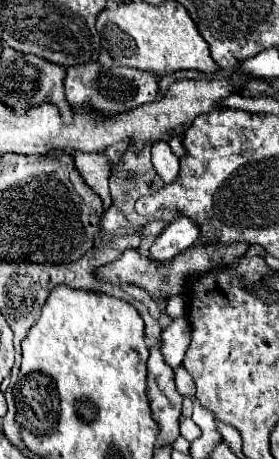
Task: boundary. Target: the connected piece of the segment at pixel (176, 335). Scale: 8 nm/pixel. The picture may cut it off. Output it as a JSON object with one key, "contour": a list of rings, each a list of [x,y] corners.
{"contour":[[[185,316],[177,318],[169,328],[165,328],[161,332],[161,340],[163,340],[163,358],[171,368],[181,366],[183,358],[185,358],[185,350],[189,348],[189,320]]]}

